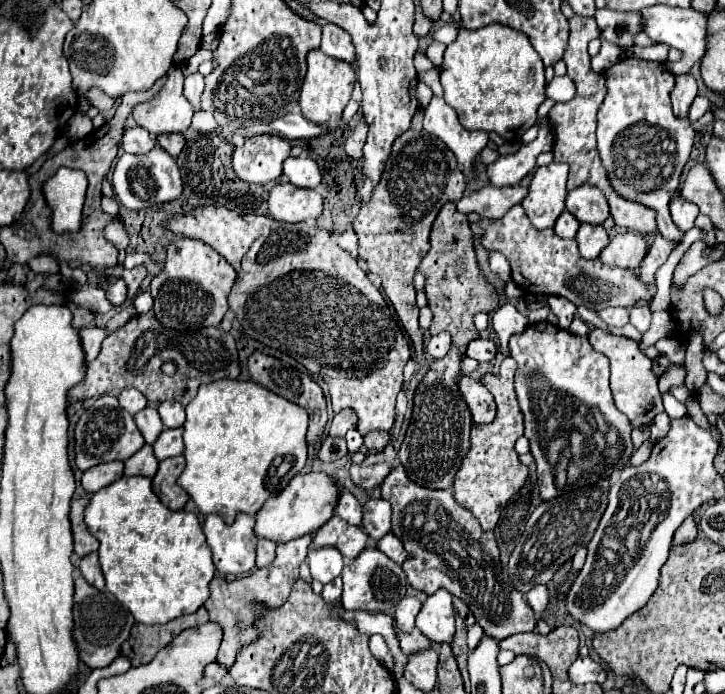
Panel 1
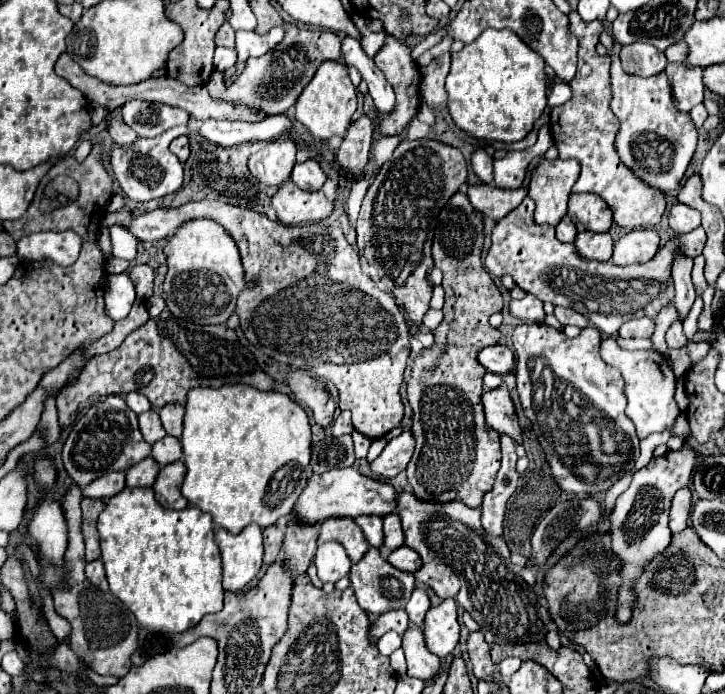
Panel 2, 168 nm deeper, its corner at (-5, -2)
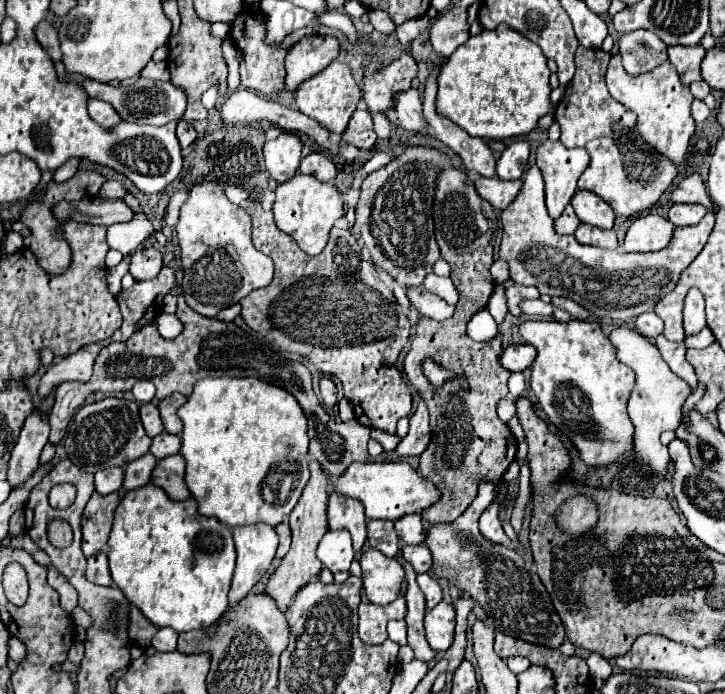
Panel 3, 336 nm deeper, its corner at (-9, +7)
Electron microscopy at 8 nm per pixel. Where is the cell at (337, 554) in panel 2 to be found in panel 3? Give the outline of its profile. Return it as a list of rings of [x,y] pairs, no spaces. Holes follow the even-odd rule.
[[[328,530],[320,540],[318,558],[332,574],[348,570],[354,560],[354,548],[348,530]]]

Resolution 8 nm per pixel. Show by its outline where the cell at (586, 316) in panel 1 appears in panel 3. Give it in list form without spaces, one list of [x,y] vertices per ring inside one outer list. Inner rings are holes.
[[[660,334],[660,336],[656,338],[656,348],[660,350],[660,354],[662,354],[662,358],[666,360],[666,364],[670,366],[670,370],[676,372],[682,380],[686,380],[686,382],[690,384],[692,392],[696,392],[696,388],[698,388],[698,378],[696,378],[696,374],[694,374],[692,364],[684,358],[684,352],[686,352],[684,342],[670,342],[670,340],[666,340],[666,338]]]

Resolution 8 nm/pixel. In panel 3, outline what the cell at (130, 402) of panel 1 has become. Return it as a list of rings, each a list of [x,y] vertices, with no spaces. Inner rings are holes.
[[[140,380],[132,390],[132,396],[138,404],[144,404],[144,402],[152,402],[154,400],[154,394],[156,394],[156,388],[152,386],[152,382],[148,380]]]

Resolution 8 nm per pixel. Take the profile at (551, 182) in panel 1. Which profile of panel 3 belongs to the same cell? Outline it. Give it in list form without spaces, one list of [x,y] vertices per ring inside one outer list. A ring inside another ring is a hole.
[[[546,140],[536,150],[536,166],[546,184],[546,208],[556,220],[576,192],[576,180],[588,166],[590,156],[582,148],[566,148],[560,142]]]

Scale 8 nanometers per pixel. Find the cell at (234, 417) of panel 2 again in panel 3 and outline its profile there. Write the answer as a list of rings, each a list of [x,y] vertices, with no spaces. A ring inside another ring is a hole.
[[[204,378],[178,410],[184,422],[182,456],[186,458],[186,486],[198,502],[202,516],[216,516],[228,526],[266,522],[280,524],[296,506],[308,474],[308,424],[300,404],[284,388],[258,378]]]

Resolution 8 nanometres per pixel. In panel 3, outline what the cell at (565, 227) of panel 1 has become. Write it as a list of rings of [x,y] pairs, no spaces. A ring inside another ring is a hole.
[[[568,204],[566,210],[562,212],[562,216],[556,220],[556,232],[558,234],[574,234],[574,230],[578,228],[578,224],[580,224],[580,220],[574,214],[574,208]]]

